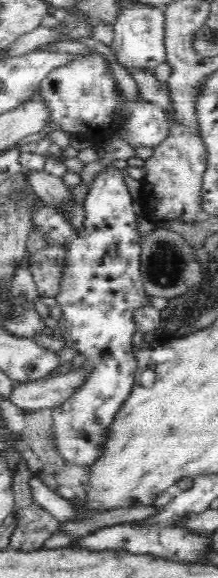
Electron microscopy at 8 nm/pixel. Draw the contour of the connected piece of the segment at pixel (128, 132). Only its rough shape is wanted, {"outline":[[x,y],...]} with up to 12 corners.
{"outline":[[77,54],[36,93],[57,131],[134,149],[167,141],[166,111],[122,97],[106,59]]}

